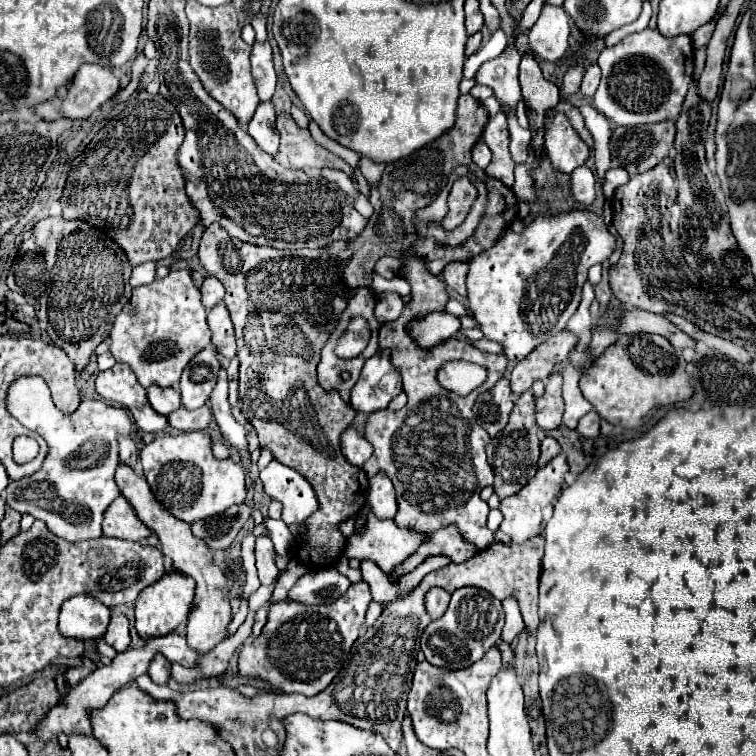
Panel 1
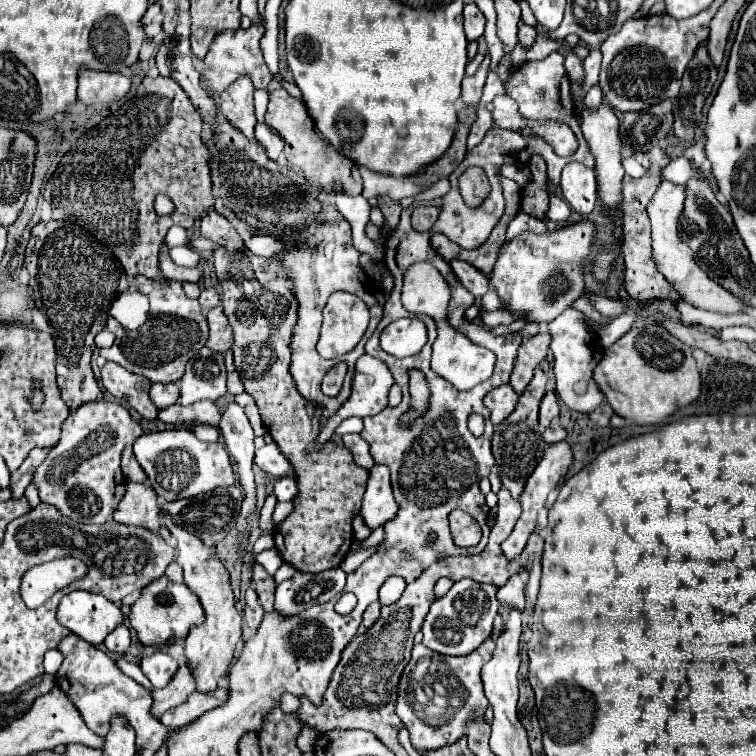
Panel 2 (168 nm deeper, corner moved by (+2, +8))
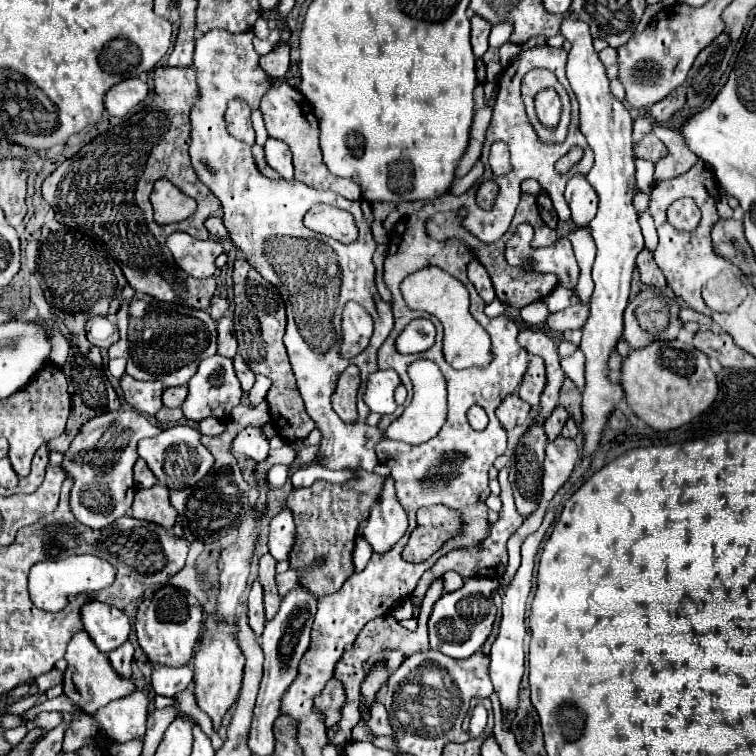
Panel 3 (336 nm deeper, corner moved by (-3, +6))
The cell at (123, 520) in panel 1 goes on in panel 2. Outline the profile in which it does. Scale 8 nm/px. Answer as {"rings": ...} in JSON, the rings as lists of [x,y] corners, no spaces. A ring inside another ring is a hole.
{"rings":[[[129,482],[121,502],[113,512],[113,520],[127,526],[143,526],[157,532],[159,528],[159,506],[157,494],[145,484]]]}

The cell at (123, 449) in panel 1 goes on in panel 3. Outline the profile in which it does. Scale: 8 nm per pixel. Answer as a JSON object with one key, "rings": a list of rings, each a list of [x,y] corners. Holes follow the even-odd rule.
{"rings":[[[142,458],[136,462],[134,466],[134,480],[138,484],[138,488],[150,488],[156,484],[156,478],[154,474],[150,472],[150,468],[146,466],[146,462],[142,462]]]}

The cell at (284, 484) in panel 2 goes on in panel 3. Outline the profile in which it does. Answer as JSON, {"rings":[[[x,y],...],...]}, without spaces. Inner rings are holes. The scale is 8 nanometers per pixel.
{"rings":[[[310,464],[310,466],[302,466],[292,474],[292,486],[300,488],[300,486],[312,486],[316,480],[330,480],[330,482],[348,482],[354,478],[352,470],[326,470],[324,466],[318,464]]]}

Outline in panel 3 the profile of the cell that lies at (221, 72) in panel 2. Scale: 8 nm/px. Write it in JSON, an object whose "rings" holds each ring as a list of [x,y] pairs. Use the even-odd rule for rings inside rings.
{"rings":[[[210,30],[196,38],[194,50],[194,70],[198,82],[198,98],[190,112],[190,158],[196,176],[210,188],[210,192],[220,200],[224,210],[224,226],[230,232],[234,246],[244,254],[250,266],[274,284],[286,304],[286,334],[284,344],[298,380],[298,390],[304,398],[306,410],[316,422],[316,428],[322,432],[320,450],[316,460],[330,468],[362,468],[372,472],[378,464],[376,458],[376,444],[384,438],[384,432],[376,426],[366,424],[366,416],[370,408],[358,396],[358,422],[346,424],[340,416],[332,410],[330,398],[336,390],[338,376],[348,364],[356,364],[362,372],[362,382],[366,382],[368,374],[378,370],[376,366],[376,352],[380,344],[388,338],[394,328],[392,306],[382,302],[376,292],[374,284],[374,264],[372,256],[376,250],[376,242],[370,232],[370,224],[374,220],[372,206],[366,200],[346,200],[334,192],[320,192],[302,182],[286,182],[282,178],[266,178],[250,152],[250,146],[238,142],[226,127],[224,112],[230,100],[242,100],[250,108],[258,108],[262,96],[270,88],[266,82],[266,72],[258,64],[258,54],[252,46],[254,32],[240,32],[232,34],[226,30]],[[314,204],[332,204],[336,208],[348,210],[356,226],[360,230],[358,240],[352,244],[342,244],[332,238],[324,238],[308,230],[302,224],[304,214]],[[346,302],[358,302],[374,320],[374,336],[366,352],[358,354],[356,358],[342,358],[338,346],[334,346],[334,336],[330,334],[332,328],[326,322],[334,322],[340,318]]]}

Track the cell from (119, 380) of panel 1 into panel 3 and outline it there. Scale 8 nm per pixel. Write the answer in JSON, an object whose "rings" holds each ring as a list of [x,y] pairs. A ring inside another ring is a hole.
{"rings":[[[124,374],[120,384],[124,390],[124,400],[134,410],[154,416],[158,412],[158,408],[162,408],[162,400],[160,400],[160,396],[164,392],[162,382],[142,382],[142,380],[134,380],[128,374]]]}

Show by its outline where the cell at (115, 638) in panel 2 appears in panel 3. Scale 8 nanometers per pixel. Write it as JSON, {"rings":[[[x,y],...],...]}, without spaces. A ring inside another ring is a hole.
{"rings":[[[130,642],[122,644],[118,650],[114,650],[114,652],[108,654],[112,668],[122,678],[132,678],[132,654],[134,654],[134,646]]]}

